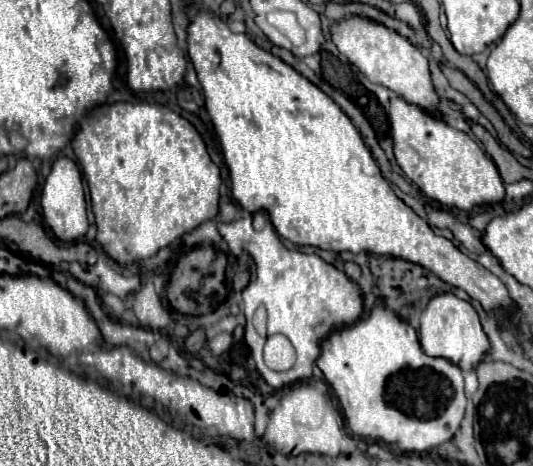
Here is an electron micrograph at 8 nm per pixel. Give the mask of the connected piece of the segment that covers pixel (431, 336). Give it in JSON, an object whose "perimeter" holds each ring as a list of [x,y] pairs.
{"perimeter":[[[438,293],[426,303],[420,315],[418,339],[424,353],[428,353],[430,357],[444,357],[458,365],[462,371],[474,369],[486,357],[486,351],[490,347],[474,307],[452,293]]]}

